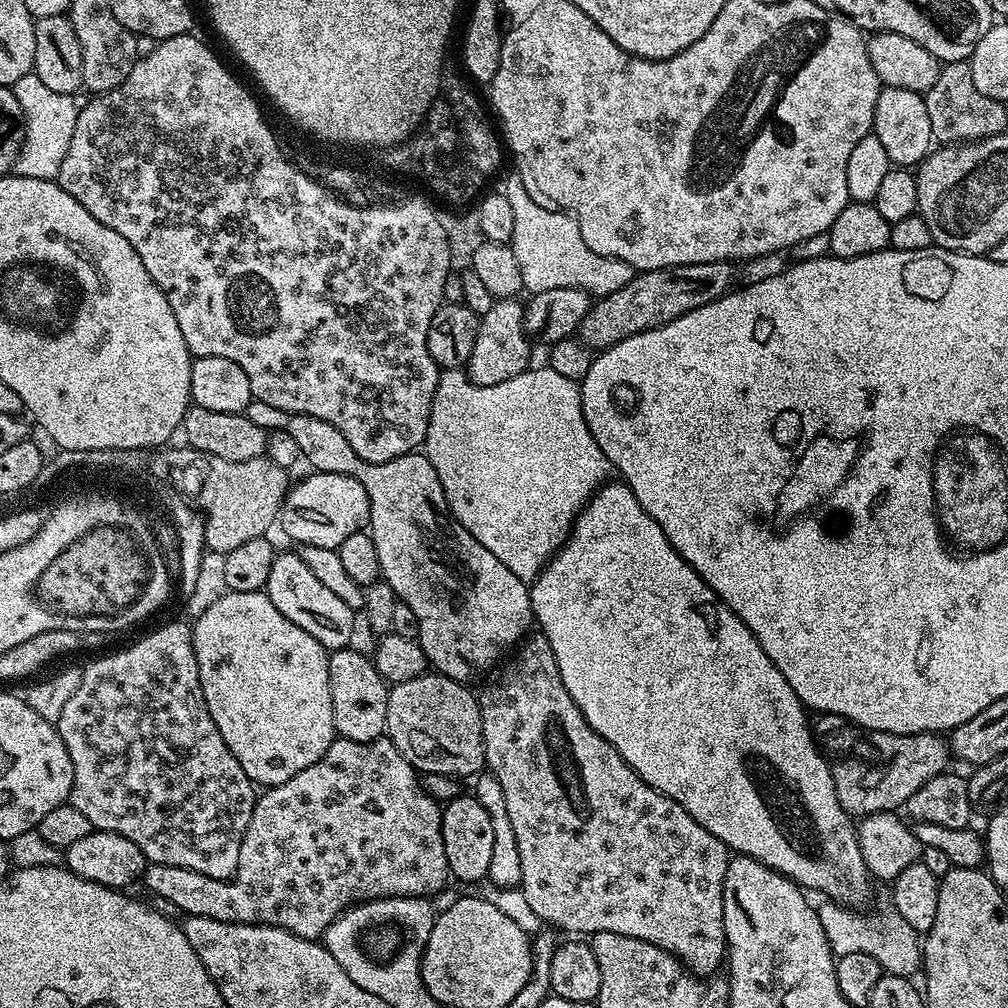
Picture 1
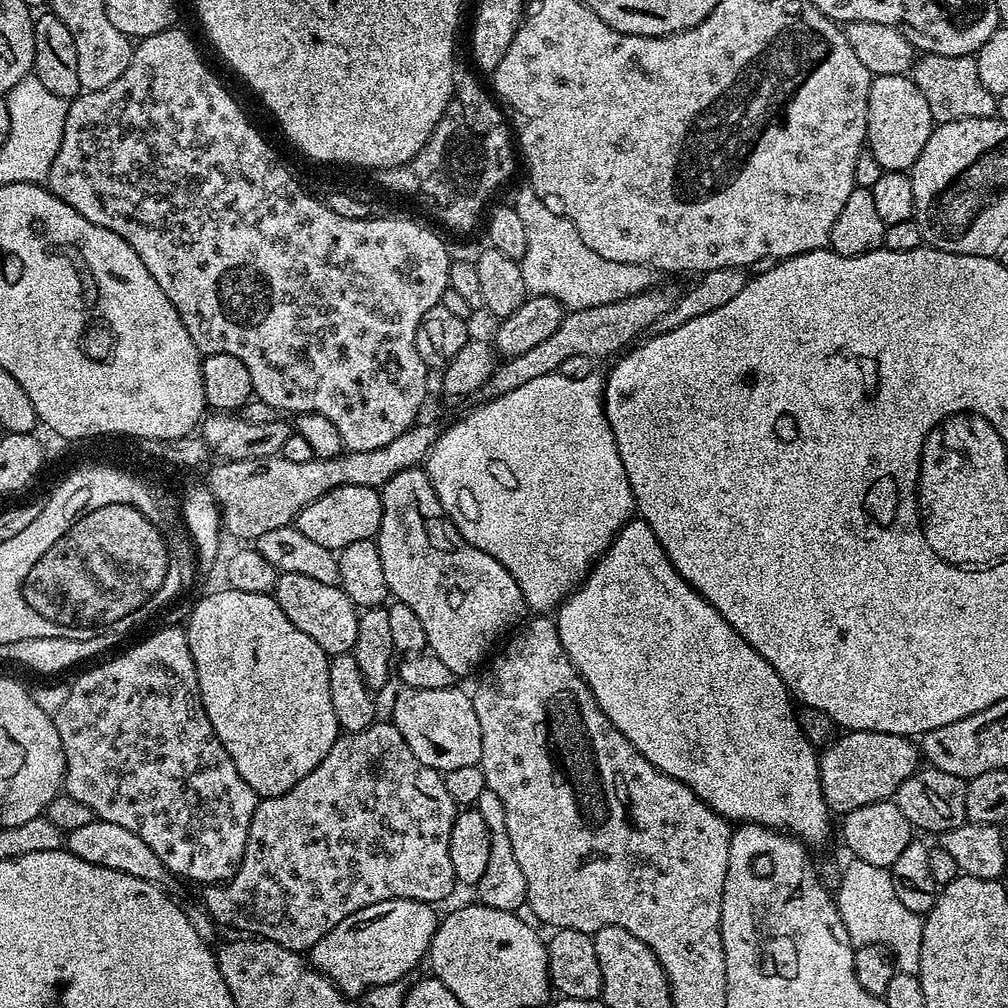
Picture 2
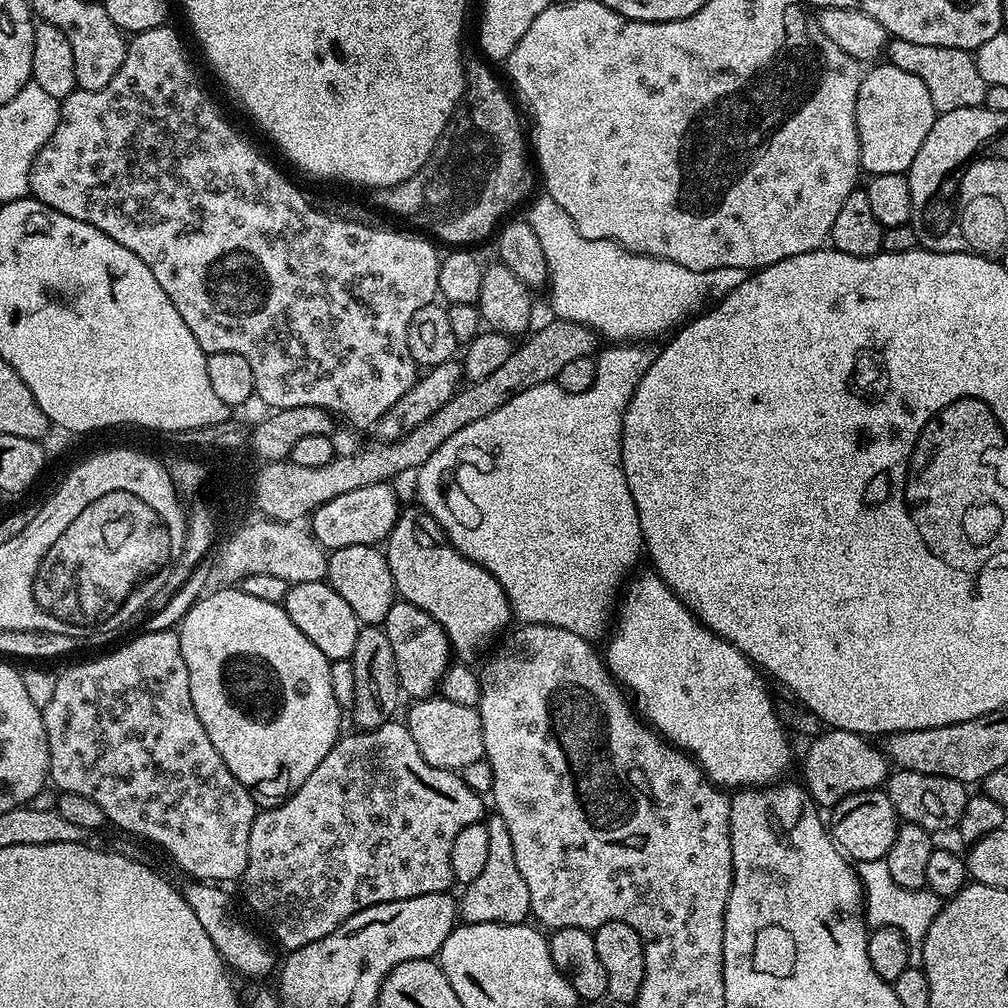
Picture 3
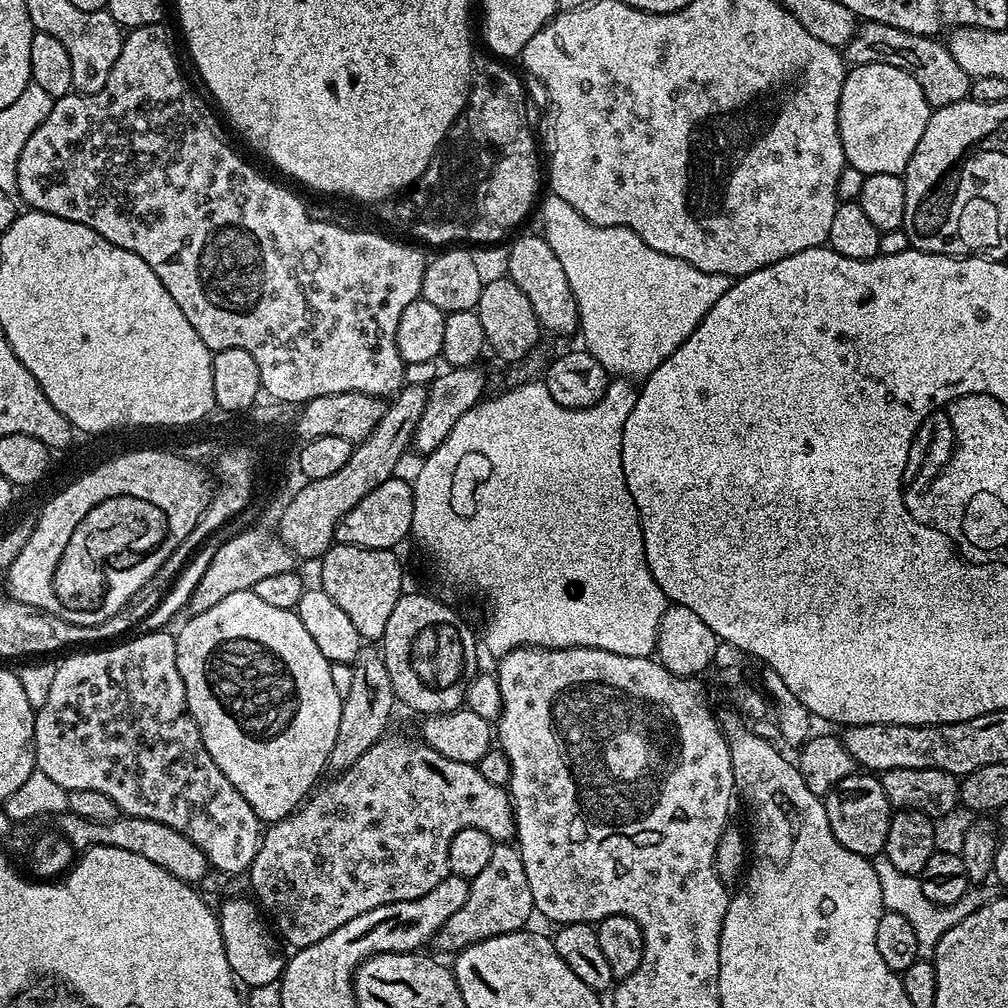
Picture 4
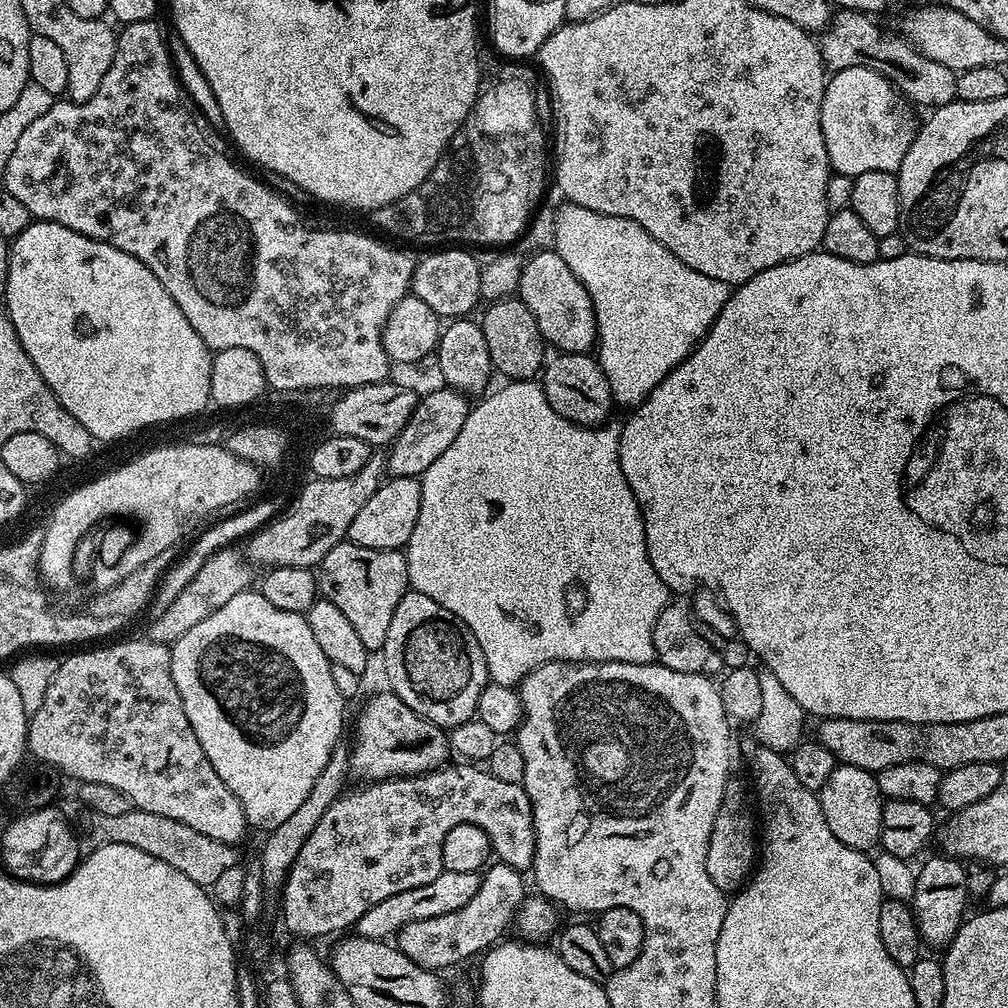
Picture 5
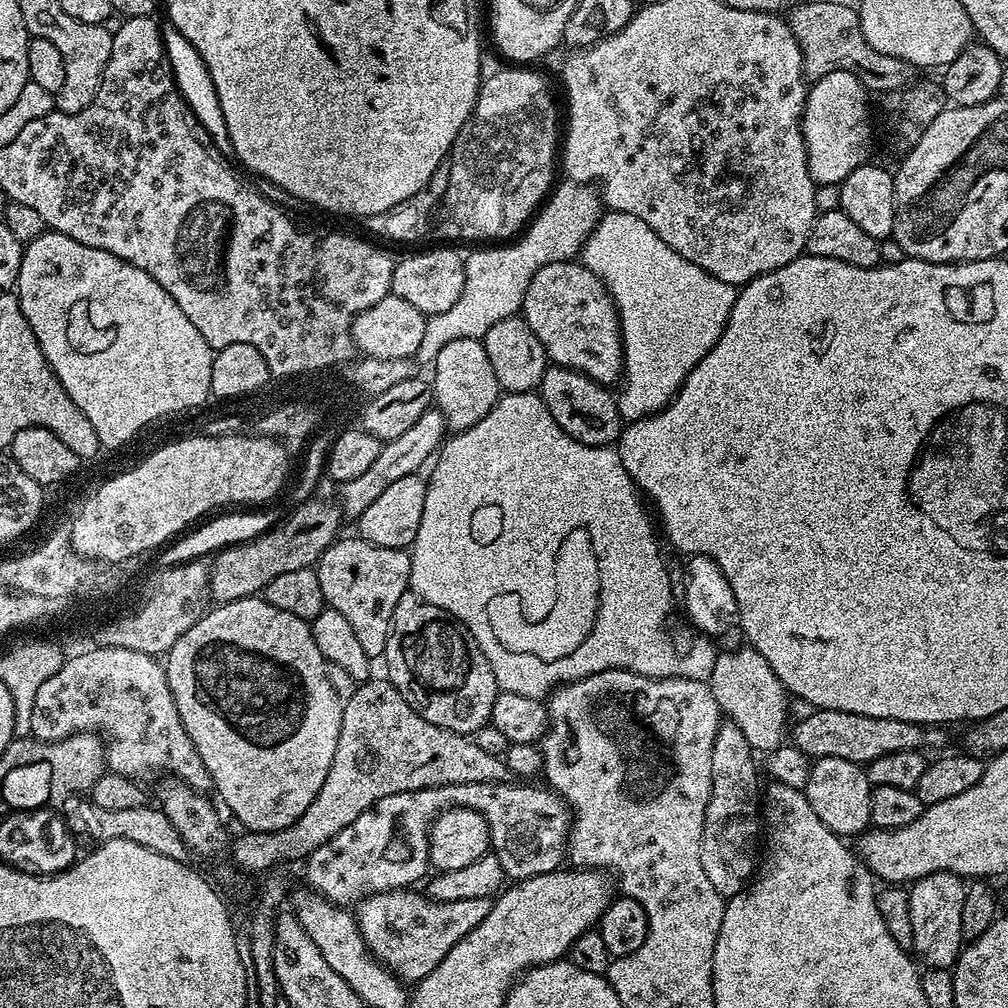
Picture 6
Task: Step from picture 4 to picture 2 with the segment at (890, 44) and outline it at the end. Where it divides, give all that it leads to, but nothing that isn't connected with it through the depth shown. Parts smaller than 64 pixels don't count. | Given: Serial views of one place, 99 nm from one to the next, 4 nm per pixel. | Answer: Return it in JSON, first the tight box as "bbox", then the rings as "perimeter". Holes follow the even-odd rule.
{"bbox":[910,52,996,124],"perimeter":[[[929,52],[913,63],[910,75],[918,90],[922,90],[926,103],[930,105],[930,114],[936,124],[954,122],[966,117],[990,117],[996,113],[996,97],[986,90],[986,86],[978,78],[975,57]]]}

